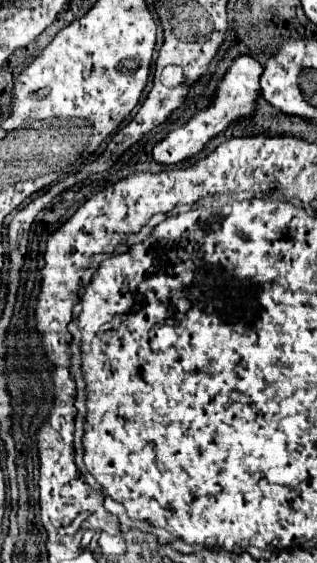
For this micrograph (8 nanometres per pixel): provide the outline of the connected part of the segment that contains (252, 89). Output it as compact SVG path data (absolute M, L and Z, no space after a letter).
M248 55L238 57L228 73L224 75L224 79L218 83L218 93L212 101L212 105L204 111L200 111L198 115L194 115L184 127L168 133L166 139L162 139L160 143L154 145L152 155L154 161L160 165L178 165L194 155L198 155L206 143L214 137L218 137L222 131L226 131L234 121L242 121L242 119L252 119L254 117L254 109L256 109L256 99L260 97L260 75L262 75L262 65L258 61L254 61Z

